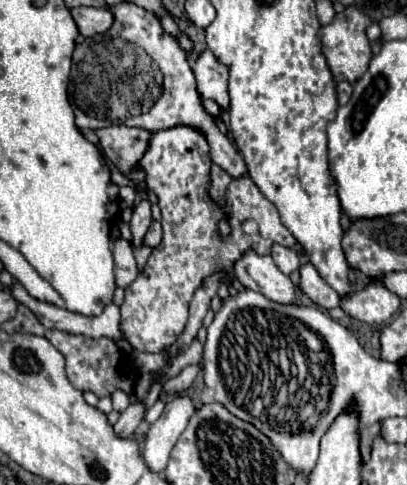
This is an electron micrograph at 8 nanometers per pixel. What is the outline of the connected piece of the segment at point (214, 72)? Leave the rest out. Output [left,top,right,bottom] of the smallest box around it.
[192,48,228,108]

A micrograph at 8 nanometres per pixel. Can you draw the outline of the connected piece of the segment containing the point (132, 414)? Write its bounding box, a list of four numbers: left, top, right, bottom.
[114,400,146,436]

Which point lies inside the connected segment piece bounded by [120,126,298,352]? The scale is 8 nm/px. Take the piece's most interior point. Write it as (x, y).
(177, 163)

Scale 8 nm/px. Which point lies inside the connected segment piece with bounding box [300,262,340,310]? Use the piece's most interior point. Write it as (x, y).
(312, 284)

